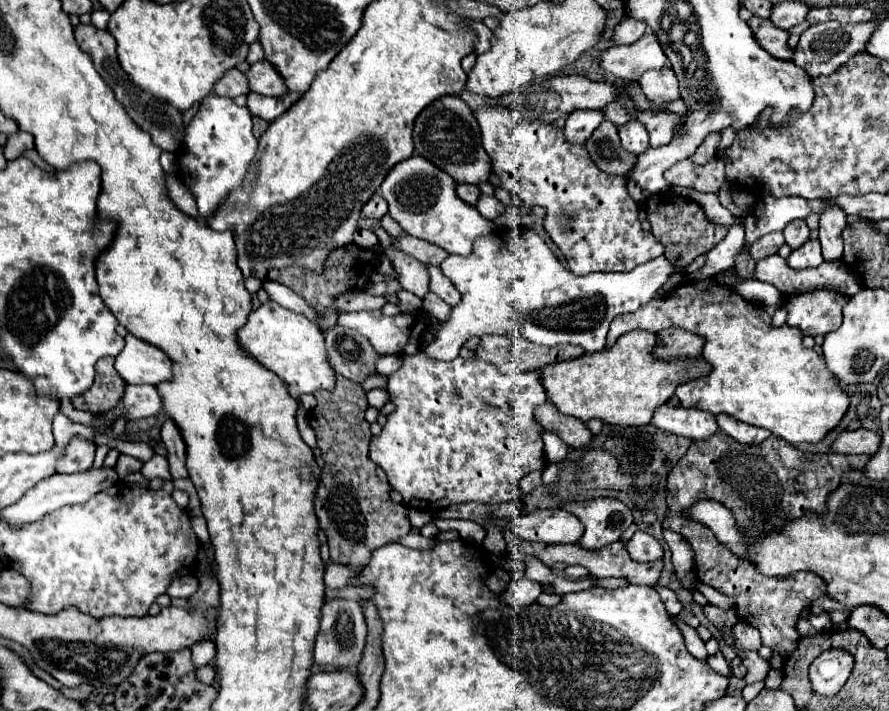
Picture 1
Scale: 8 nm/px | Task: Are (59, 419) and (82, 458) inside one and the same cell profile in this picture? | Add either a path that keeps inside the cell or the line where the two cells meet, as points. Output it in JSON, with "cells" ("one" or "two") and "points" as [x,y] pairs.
{"cells":"two","points":[[60,451],[65,446],[65,443],[68,443],[69,441],[71,441],[73,437],[76,436],[81,436],[82,438],[94,440]]}

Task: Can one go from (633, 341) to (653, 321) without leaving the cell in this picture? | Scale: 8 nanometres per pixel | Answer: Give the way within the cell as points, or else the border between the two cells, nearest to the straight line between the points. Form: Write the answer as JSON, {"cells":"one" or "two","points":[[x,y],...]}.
{"cells":"two","points":[[608,346],[614,345],[615,341],[622,334],[627,334],[628,332],[637,329],[647,330],[648,332],[653,332],[657,335]]}

